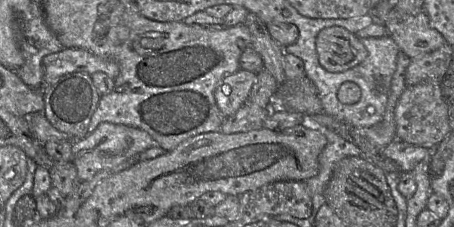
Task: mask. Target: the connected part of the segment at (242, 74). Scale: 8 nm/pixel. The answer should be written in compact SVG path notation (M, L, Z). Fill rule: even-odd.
M238 70L226 76L216 87L216 104L225 118L233 115L247 100L257 73Z

